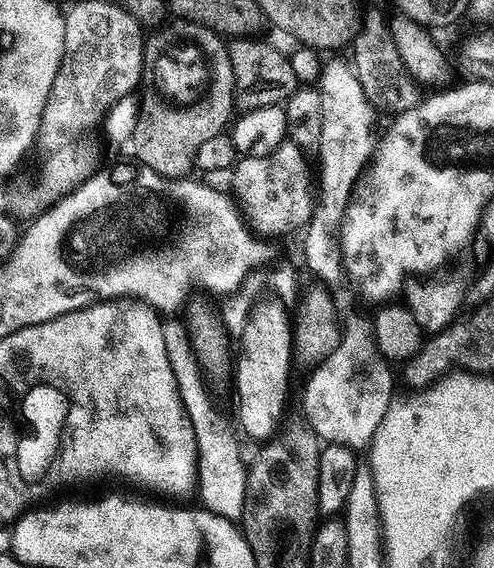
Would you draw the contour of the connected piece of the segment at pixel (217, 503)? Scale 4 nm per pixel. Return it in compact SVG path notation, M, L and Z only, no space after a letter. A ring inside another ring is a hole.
M168 322L164 325L164 335L166 336L166 356L170 356L170 368L174 368L174 376L178 384L180 399L188 412L188 419L194 428L196 436L196 447L200 452L198 463L198 495L202 501L203 509L214 512L223 518L240 520L244 514L244 501L247 496L247 476L248 472L245 463L240 463L236 459L236 446L232 443L232 438L224 428L224 422L216 415L216 410L212 407L212 402L208 399L209 387L202 377L202 371L196 363L196 354L192 351L192 341L188 339L188 328L183 322Z

